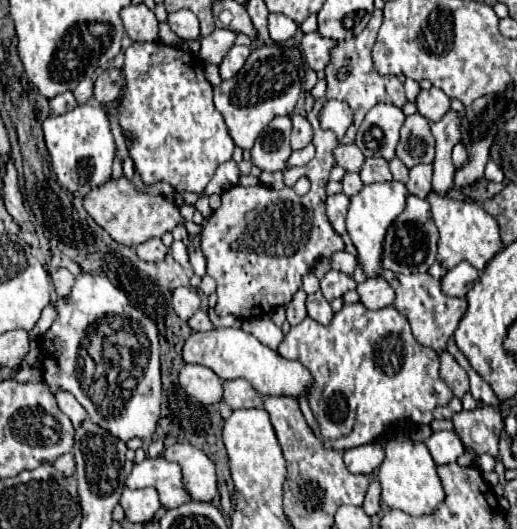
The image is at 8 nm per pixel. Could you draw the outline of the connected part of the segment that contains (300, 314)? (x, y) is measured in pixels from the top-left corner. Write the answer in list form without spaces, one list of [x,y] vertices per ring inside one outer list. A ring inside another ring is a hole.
[[[298,290],[292,298],[292,302],[286,306],[286,318],[292,326],[300,324],[300,320],[304,320],[306,314],[306,306],[304,306],[304,300],[306,300],[306,292],[304,290]]]

